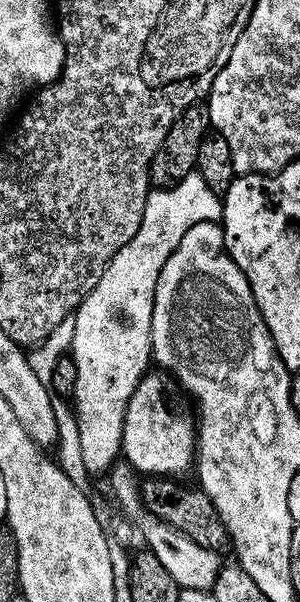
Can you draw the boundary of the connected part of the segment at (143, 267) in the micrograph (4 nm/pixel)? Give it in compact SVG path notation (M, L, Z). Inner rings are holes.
M197 170L188 174L188 178L184 178L176 186L154 188L146 199L144 218L140 222L140 230L136 230L136 238L132 238L132 242L124 245L112 258L112 262L108 262L100 282L96 282L96 286L82 299L82 305L75 311L72 317L74 333L70 343L70 352L76 362L76 390L72 397L72 407L78 417L84 466L90 473L109 473L112 465L119 459L128 402L152 364L150 331L154 291L164 262L168 262L172 250L176 250L180 238L184 238L184 234L192 230L192 226L209 220L218 222L221 219L222 200L219 193L213 192L207 186Z

